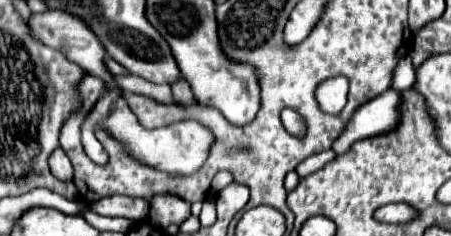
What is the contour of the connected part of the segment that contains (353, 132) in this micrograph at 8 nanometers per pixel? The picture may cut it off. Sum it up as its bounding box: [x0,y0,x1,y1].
[333,89,399,153]

